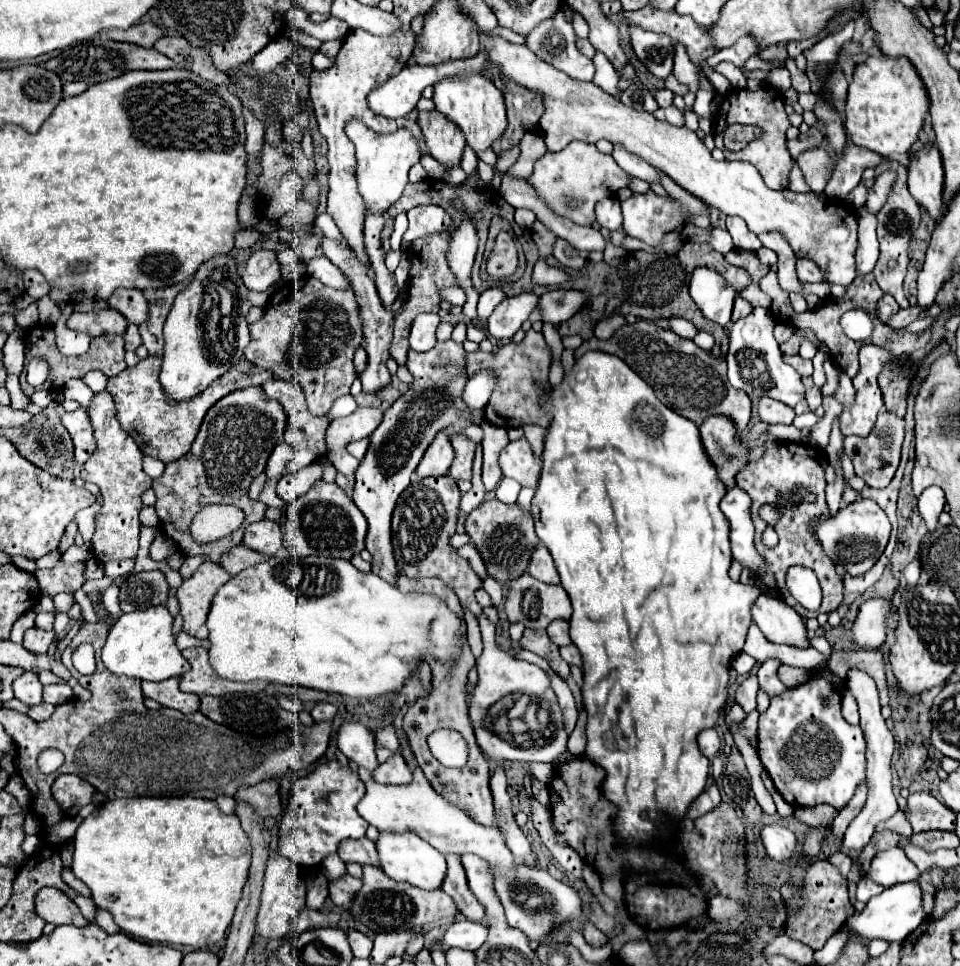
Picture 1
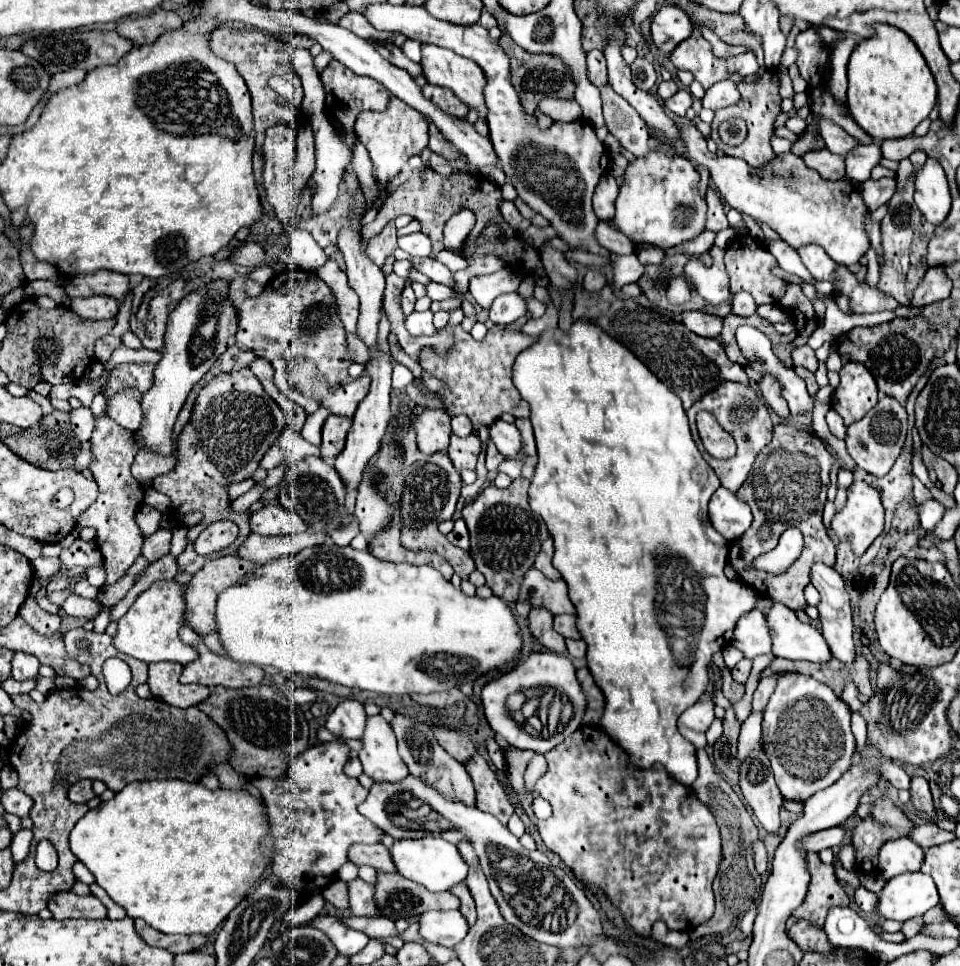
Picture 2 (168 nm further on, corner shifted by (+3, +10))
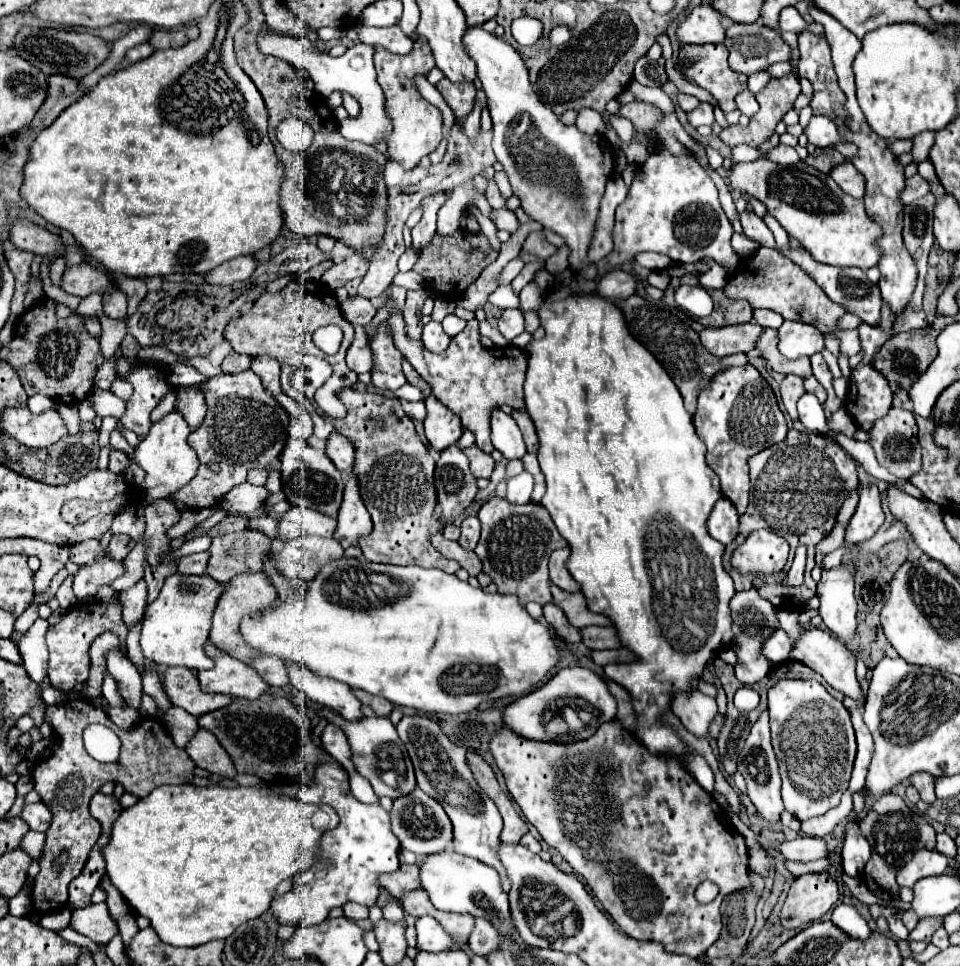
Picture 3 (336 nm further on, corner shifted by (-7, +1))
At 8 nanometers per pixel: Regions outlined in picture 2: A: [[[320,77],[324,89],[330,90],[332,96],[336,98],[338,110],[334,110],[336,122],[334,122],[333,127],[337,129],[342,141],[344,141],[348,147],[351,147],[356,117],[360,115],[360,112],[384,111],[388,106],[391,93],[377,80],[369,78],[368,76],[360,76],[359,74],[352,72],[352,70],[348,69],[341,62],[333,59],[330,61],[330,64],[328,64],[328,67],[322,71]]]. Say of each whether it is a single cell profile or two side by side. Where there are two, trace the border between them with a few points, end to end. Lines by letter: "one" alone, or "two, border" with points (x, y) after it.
A: one

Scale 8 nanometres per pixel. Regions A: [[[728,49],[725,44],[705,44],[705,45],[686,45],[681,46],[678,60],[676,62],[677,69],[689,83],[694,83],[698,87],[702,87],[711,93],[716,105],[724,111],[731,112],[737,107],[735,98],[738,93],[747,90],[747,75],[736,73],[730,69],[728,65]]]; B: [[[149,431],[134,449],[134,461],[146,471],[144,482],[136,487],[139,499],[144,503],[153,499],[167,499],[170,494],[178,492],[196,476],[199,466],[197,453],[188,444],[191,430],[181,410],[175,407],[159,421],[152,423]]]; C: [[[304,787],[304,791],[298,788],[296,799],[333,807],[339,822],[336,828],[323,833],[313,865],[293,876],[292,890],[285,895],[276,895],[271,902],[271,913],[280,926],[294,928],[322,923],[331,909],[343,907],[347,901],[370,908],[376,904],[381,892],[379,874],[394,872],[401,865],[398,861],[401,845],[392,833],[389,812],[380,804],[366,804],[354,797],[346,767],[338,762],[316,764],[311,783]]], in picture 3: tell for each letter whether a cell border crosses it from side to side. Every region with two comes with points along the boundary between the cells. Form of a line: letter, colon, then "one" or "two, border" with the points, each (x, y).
A: one
B: one
C: one

